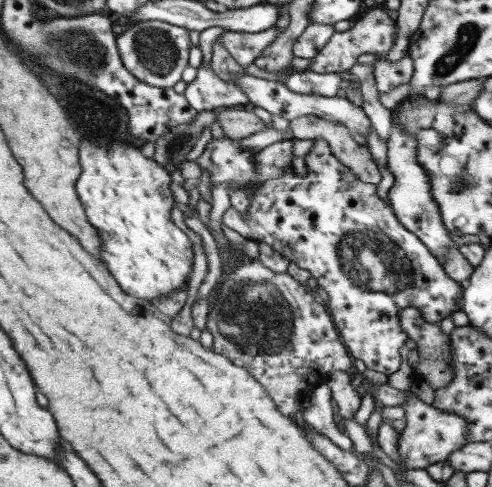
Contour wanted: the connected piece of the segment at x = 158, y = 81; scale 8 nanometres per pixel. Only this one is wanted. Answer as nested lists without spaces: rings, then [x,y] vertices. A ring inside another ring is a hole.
[[[163,20],[137,21],[118,35],[118,47],[124,65],[136,78],[155,87],[173,87],[181,81],[185,68],[190,66],[191,36],[189,29]]]

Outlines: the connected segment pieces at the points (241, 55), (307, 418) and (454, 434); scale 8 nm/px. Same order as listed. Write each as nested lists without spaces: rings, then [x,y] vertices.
[[[277,27],[263,32],[249,33],[227,30],[218,36],[219,41],[225,43],[225,47],[243,66],[251,66],[255,58],[265,50],[265,47],[276,42],[281,31]]]
[[[319,384],[311,391],[309,407],[305,407],[302,418],[309,426],[313,426],[319,434],[326,436],[333,444],[342,450],[351,452],[354,445],[350,437],[337,429],[333,422],[333,408],[331,407],[331,396],[326,384]]]
[[[405,391],[405,395],[407,395],[407,400],[405,400],[405,404],[401,404],[404,410],[405,427],[399,432],[397,453],[401,455],[401,459],[407,467],[424,469],[429,464],[446,461],[451,452],[459,450],[461,446],[468,443],[465,439],[467,438],[467,421],[463,419],[463,415],[442,411],[433,405],[425,404],[410,395],[409,391]]]

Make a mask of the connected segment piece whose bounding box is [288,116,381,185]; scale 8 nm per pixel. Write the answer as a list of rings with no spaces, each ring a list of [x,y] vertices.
[[[301,116],[290,121],[288,127],[293,132],[294,139],[320,139],[327,144],[332,156],[349,167],[349,171],[357,179],[376,185],[381,179],[377,165],[372,159],[371,152],[349,132],[343,124],[336,124],[317,116]]]

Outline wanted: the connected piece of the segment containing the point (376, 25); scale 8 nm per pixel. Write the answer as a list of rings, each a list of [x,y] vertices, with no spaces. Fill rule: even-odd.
[[[377,5],[369,8],[351,28],[349,27],[343,32],[334,32],[323,45],[323,48],[313,56],[305,70],[323,75],[330,72],[341,73],[347,71],[356,63],[357,56],[361,56],[361,54],[385,56],[385,53],[391,49],[395,37],[397,37],[397,28],[394,17],[382,6]]]

